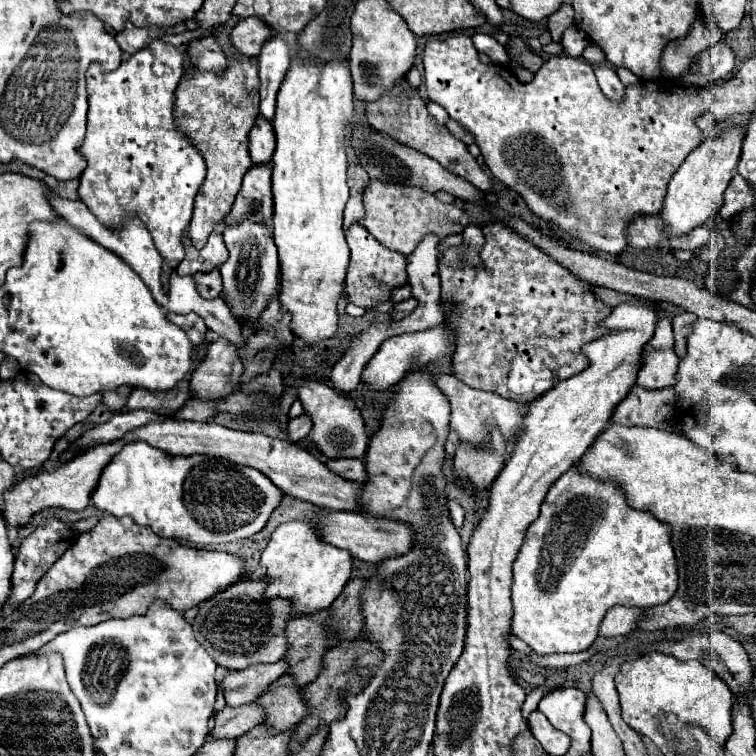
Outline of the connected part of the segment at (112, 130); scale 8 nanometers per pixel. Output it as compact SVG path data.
M150 39L150 43L136 51L130 59L122 61L116 71L104 71L102 63L94 61L86 71L88 83L88 131L80 145L80 155L86 159L86 169L80 175L78 195L92 209L92 213L106 227L120 227L124 215L138 213L146 221L148 231L156 243L156 249L164 257L164 285L170 271L184 259L182 235L192 217L194 197L206 177L206 163L198 147L176 127L176 87L184 73L184 53L162 39Z

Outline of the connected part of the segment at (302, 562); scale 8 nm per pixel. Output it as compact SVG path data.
M320 513L312 519L292 519L278 525L260 559L260 565L266 567L266 579L270 581L266 597L280 595L290 599L294 603L294 615L308 615L330 607L352 575L352 553L328 545L318 531L316 517L320 517Z

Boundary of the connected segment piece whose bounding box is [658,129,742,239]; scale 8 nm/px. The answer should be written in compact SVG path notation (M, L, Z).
M738 129L726 131L722 137L704 141L698 149L694 149L688 159L680 165L674 177L668 183L668 193L664 197L664 207L658 213L664 225L664 237L682 237L690 233L694 227L708 223L722 207L722 195L728 187L732 175L736 173L736 165L742 149L742 133Z

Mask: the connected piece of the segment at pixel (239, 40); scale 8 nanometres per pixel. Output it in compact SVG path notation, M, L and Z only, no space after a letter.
M246 17L232 29L230 39L236 45L236 49L240 49L240 53L252 57L258 55L264 41L268 41L274 35L274 29L270 29L260 17Z

